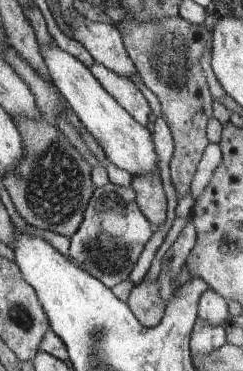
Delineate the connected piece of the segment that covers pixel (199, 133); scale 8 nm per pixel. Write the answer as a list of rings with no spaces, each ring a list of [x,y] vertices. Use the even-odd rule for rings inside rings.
[[[183,17],[153,19],[153,22],[138,23],[122,19],[122,38],[129,58],[134,61],[137,73],[145,86],[158,97],[162,117],[174,138],[173,158],[170,160],[170,181],[179,196],[191,191],[192,179],[197,164],[202,158],[207,140],[207,122],[212,116],[213,98],[199,66],[205,52],[206,40],[211,40],[205,25],[191,24]]]

